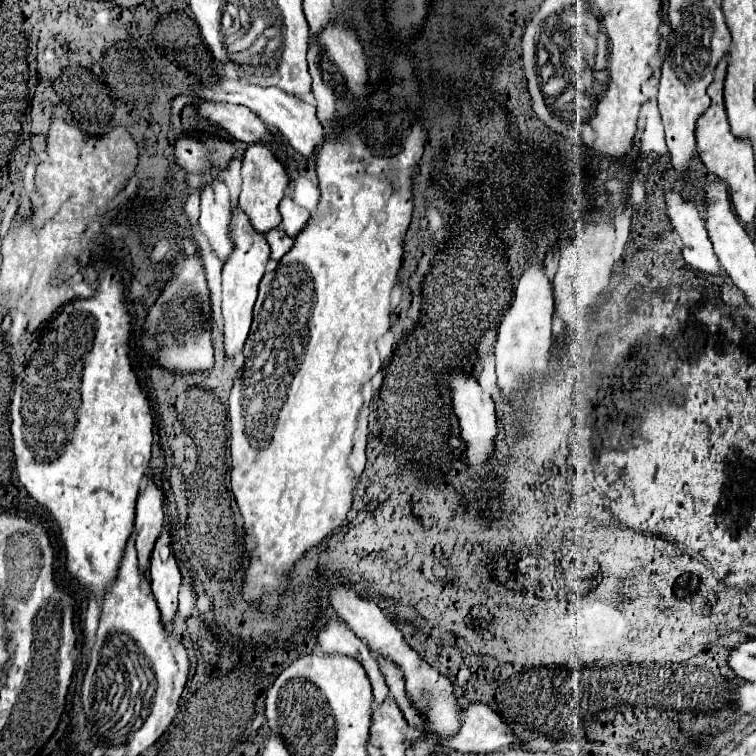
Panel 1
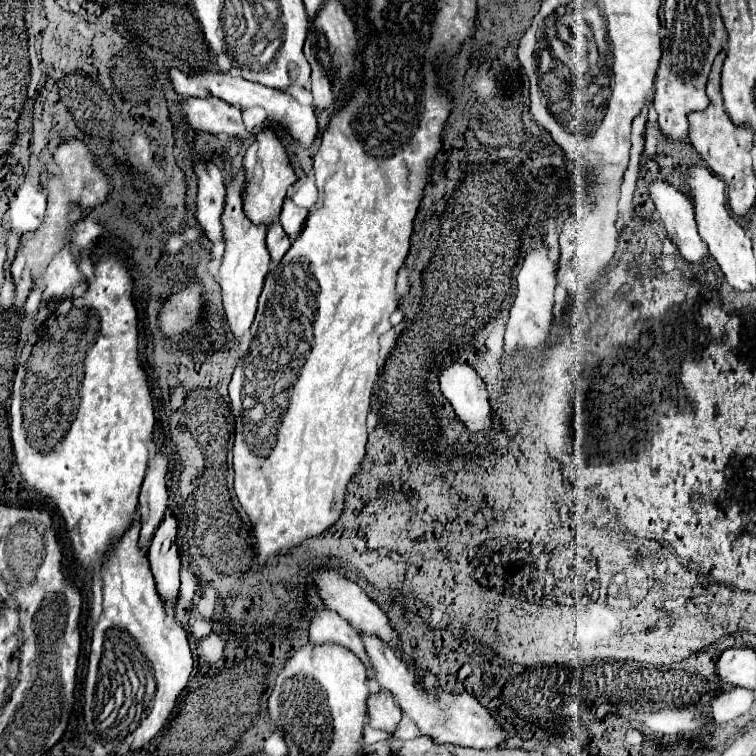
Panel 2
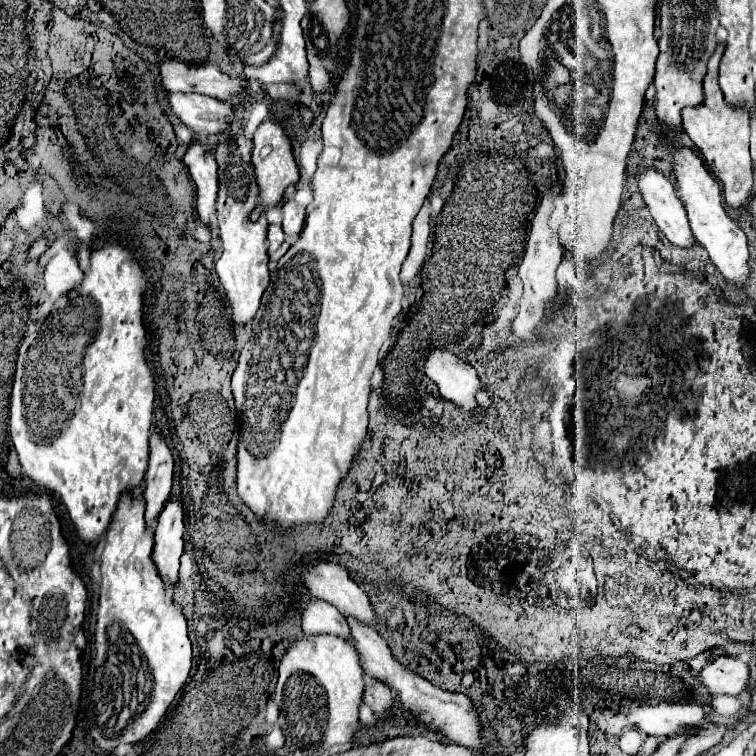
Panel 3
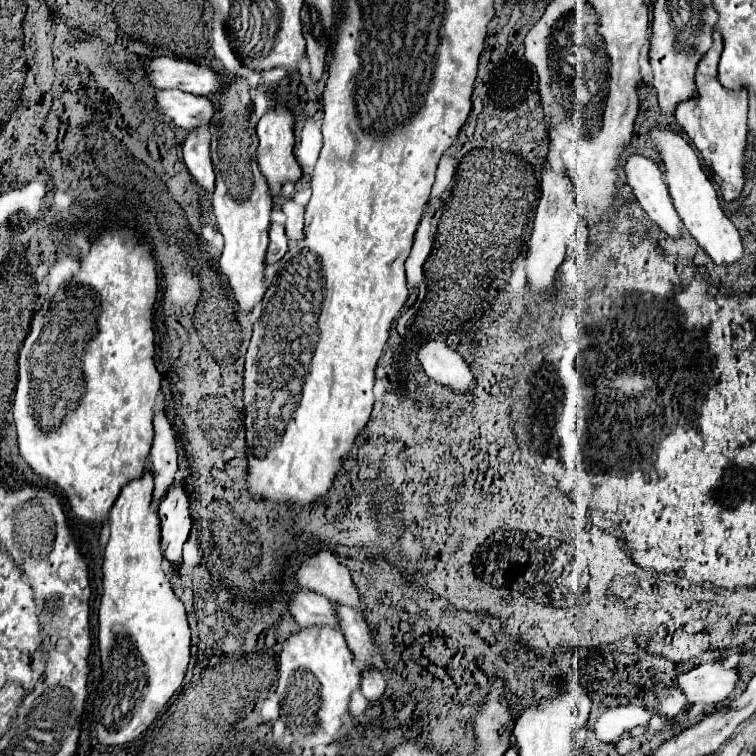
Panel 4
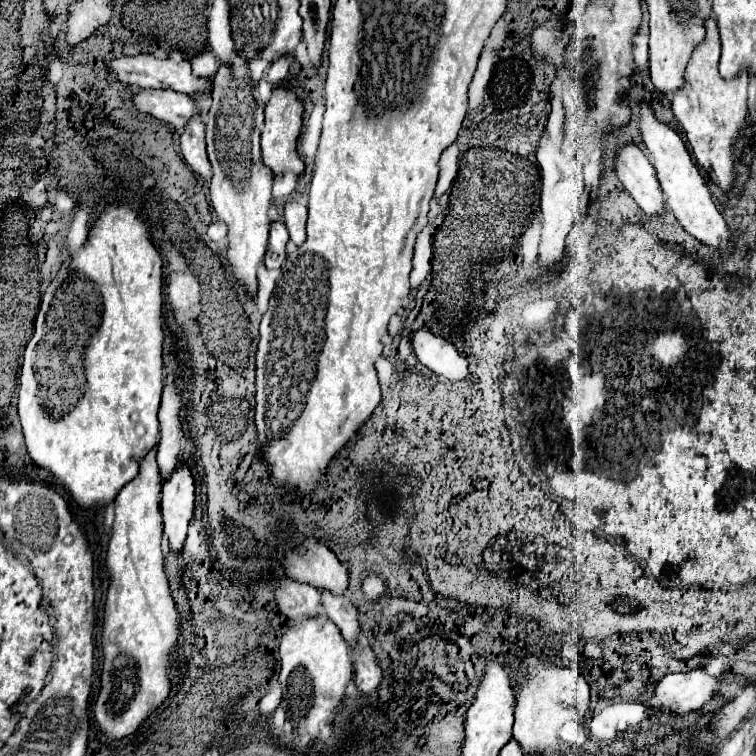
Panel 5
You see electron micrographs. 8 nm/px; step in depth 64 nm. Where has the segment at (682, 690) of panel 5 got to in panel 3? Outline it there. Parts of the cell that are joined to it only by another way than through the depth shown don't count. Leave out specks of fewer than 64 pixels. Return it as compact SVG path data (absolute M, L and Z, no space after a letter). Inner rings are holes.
M718 656L700 672L708 694L740 694L750 690L750 664L736 656Z

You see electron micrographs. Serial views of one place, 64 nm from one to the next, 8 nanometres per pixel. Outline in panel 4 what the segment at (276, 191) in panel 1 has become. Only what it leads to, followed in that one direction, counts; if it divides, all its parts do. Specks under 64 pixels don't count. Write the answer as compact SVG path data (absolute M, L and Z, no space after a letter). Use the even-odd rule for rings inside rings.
M284 106L268 110L260 118L260 122L256 126L256 134L258 134L256 158L258 158L260 172L266 178L266 184L268 184L268 188L270 188L272 194L274 194L274 190L282 188L286 182L298 182L300 176L302 176L302 170L300 170L300 166L298 166L298 162L294 158L294 152L292 152L292 148L294 148L292 126L294 126L294 116Z

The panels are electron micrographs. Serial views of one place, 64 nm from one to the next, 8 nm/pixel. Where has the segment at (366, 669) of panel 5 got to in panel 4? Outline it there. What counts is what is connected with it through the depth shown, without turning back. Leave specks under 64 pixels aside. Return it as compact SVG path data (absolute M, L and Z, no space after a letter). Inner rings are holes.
M364 670L362 676L362 694L370 704L382 702L386 694L386 680L380 670Z

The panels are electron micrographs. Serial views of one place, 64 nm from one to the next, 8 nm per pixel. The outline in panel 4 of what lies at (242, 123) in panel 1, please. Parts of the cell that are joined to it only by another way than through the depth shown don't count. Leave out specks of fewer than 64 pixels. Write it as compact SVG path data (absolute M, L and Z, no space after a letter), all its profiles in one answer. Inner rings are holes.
M158 90L156 108L184 130L208 128L218 110L212 100L182 90Z

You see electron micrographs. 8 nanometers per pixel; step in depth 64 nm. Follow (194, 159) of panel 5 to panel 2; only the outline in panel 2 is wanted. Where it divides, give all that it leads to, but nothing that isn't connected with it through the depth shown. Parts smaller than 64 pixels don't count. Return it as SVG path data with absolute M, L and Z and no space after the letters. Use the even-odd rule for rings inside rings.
M214 162L194 164L198 176L198 212L196 220L212 244L224 242L222 212L226 200L226 186L220 168Z

